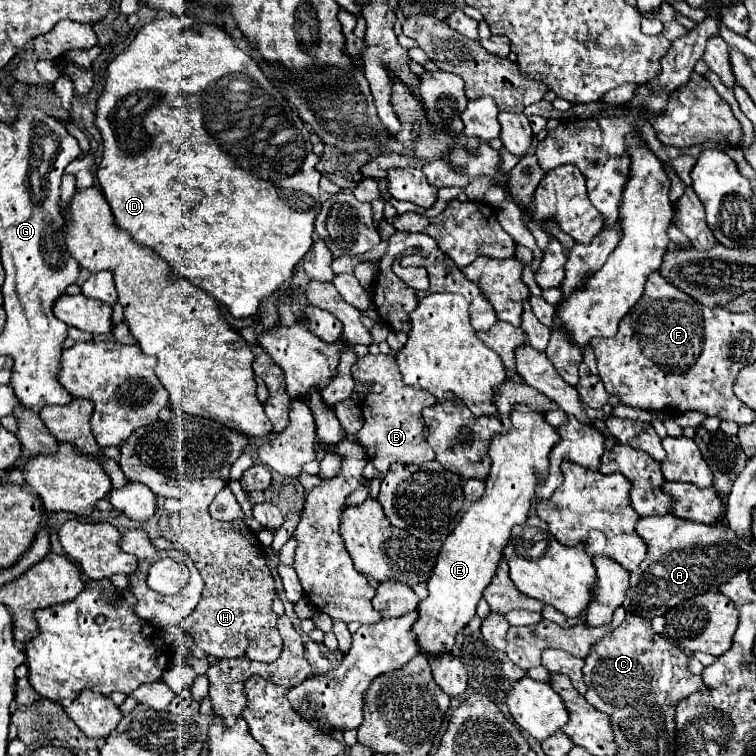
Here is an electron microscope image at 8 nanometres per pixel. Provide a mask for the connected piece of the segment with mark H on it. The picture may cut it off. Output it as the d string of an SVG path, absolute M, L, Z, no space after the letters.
M174 414L168 422L144 426L120 446L120 468L128 480L146 484L156 496L178 498L182 502L182 530L177 543L200 570L206 588L194 612L182 620L180 628L190 632L196 646L216 658L246 656L258 662L272 662L280 656L282 638L276 628L272 600L276 596L274 578L266 564L264 548L248 530L244 520L218 522L208 514L208 506L218 492L218 470L212 462L236 462L250 442L244 436L190 414Z

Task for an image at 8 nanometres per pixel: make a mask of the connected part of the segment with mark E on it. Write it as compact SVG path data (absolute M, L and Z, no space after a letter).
M516 404L512 408L510 422L512 422L512 428L506 434L494 436L490 442L488 456L490 456L492 464L490 464L490 474L486 478L486 492L478 502L474 502L466 510L466 514L462 516L462 520L454 528L454 532L442 544L438 562L434 566L430 580L428 580L428 598L422 600L418 606L418 620L414 622L412 632L416 636L420 652L428 660L440 656L442 652L450 652L456 644L456 634L476 616L476 606L482 598L484 588L490 584L492 576L496 574L498 560L502 558L502 550L506 548L506 544L510 540L510 530L516 524L524 524L524 520L528 518L532 500L536 496L536 486L542 484L544 482L542 478L546 478L546 474L548 474L548 454L550 454L552 446L560 440L558 430L546 422L544 412L530 410L526 404Z

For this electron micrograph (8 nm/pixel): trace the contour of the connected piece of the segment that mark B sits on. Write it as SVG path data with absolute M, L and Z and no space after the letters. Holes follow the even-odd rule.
M366 354L352 366L354 380L362 382L378 382L382 386L382 392L368 394L362 400L362 414L364 414L364 426L356 434L358 442L368 454L368 460L374 464L374 468L380 474L386 474L390 470L392 462L404 462L404 464L426 464L434 460L434 452L428 446L424 438L424 424L422 424L422 410L432 406L434 400L428 396L428 392L420 392L416 388L408 388L400 380L400 372L396 372L396 360L386 354ZM370 396L382 396L374 400L374 412L372 412L372 400Z

